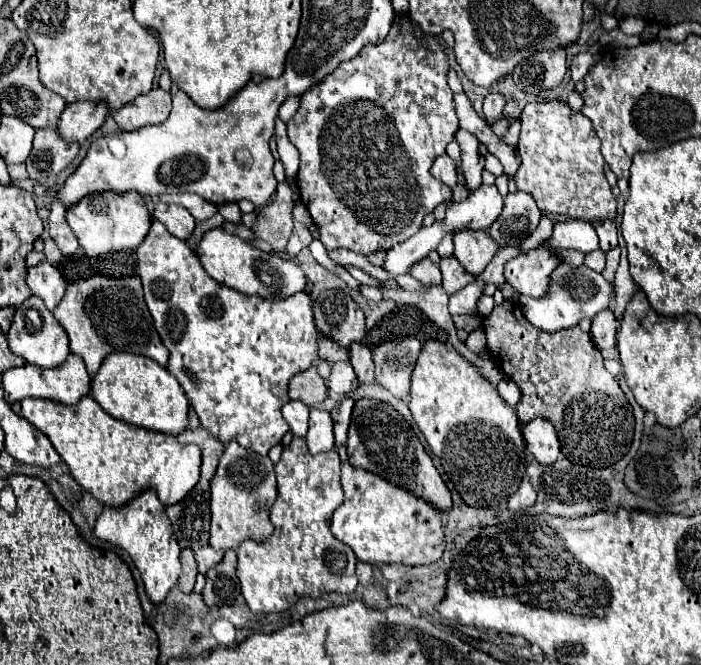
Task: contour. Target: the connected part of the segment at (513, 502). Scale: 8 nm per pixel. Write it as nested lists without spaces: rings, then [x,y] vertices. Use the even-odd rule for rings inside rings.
[[[523,480],[523,484],[519,486],[519,492],[515,492],[515,496],[511,496],[509,500],[509,510],[519,512],[525,508],[531,508],[533,504],[535,504],[535,490],[527,480]]]

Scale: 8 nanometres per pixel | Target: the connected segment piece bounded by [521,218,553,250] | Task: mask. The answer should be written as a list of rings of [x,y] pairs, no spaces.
[[[543,218],[539,228],[521,244],[521,250],[531,250],[531,248],[537,248],[545,238],[551,236],[551,228],[553,228],[553,222],[549,218]]]

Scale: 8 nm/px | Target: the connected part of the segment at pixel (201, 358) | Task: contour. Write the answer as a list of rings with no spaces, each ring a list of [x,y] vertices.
[[[153,220],[151,232],[137,248],[137,274],[143,280],[145,302],[155,320],[161,342],[169,350],[167,370],[177,378],[195,408],[201,426],[221,444],[235,440],[239,446],[265,456],[289,432],[289,424],[281,416],[287,400],[289,378],[311,368],[317,360],[317,330],[311,314],[311,298],[297,292],[287,300],[259,300],[259,296],[243,296],[207,276],[195,252],[185,240],[171,236],[159,220]]]

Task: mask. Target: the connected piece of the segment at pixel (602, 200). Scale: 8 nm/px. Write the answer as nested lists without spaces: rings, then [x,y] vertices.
[[[559,100],[527,104],[521,114],[517,152],[523,162],[515,174],[515,184],[521,192],[529,192],[541,210],[585,222],[615,218],[617,202],[603,174],[605,160],[599,150],[599,138],[581,112],[573,112],[569,104]]]

